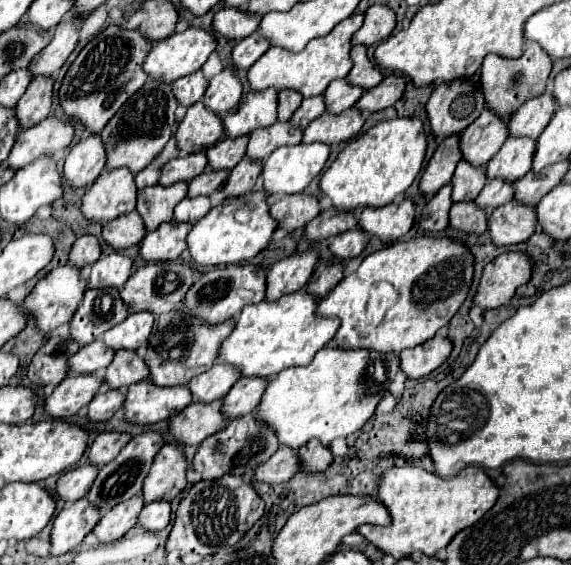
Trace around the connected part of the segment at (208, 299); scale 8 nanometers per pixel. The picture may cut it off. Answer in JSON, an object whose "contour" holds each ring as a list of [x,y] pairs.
{"contour":[[[228,265],[216,267],[204,273],[194,287],[190,287],[182,311],[190,315],[198,315],[208,323],[222,323],[226,319],[236,319],[238,313],[250,305],[260,303],[266,293],[266,269],[258,265]]]}

